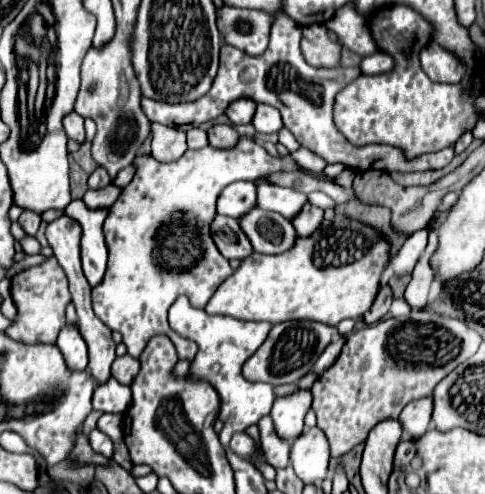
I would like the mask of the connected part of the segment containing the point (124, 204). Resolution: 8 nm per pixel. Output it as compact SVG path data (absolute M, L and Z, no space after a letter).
M241 136L239 144L231 150L215 150L211 146L201 150L187 150L179 160L169 164L157 162L153 156L139 156L135 158L135 166L137 166L137 176L131 180L129 186L123 188L121 198L109 208L109 216L105 218L103 224L109 262L107 262L105 278L97 288L93 288L93 310L105 326L121 332L123 344L127 346L127 352L133 358L139 360L149 340L153 336L163 334L175 344L179 360L193 360L197 354L197 344L177 336L177 332L171 330L167 322L167 310L179 294L185 294L193 308L205 308L217 286L229 274L233 274L229 260L221 256L211 236L211 222L217 216L219 194L223 192L225 186L239 180L255 182L257 178L275 172L307 172L307 170L303 170L291 156L283 156L283 158L269 156L265 148L261 148L259 144L255 144L255 140L245 136Z

